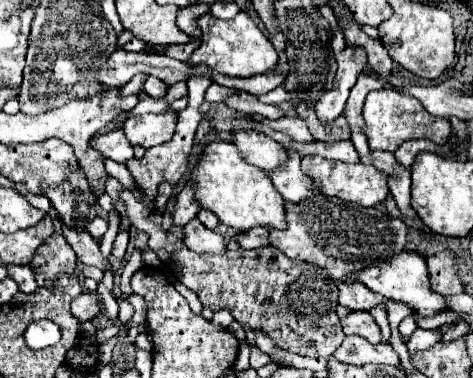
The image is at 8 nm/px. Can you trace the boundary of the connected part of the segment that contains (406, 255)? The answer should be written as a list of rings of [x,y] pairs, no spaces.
[[[402,251],[398,255],[394,255],[392,259],[362,269],[358,273],[352,273],[352,277],[346,279],[346,283],[352,281],[360,281],[364,283],[368,289],[372,289],[374,293],[380,293],[384,299],[392,299],[392,301],[400,301],[406,303],[416,315],[420,317],[434,317],[438,313],[448,311],[446,307],[446,299],[444,295],[432,291],[430,287],[430,277],[428,277],[428,269],[426,269],[426,259],[420,253],[412,253],[412,251]]]

